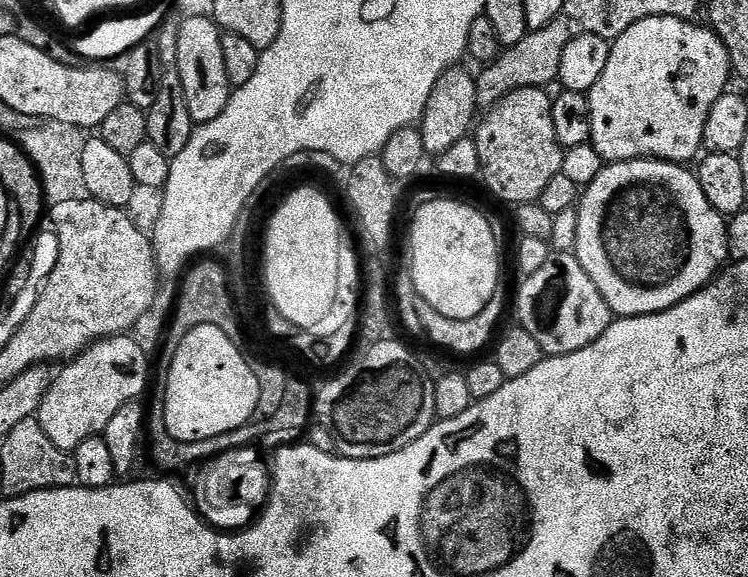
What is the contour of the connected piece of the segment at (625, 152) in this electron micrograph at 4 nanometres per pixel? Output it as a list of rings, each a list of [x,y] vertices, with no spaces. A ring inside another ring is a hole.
[[[655,16],[646,18],[642,22],[634,22],[634,26],[630,26],[630,30],[626,30],[616,40],[611,41],[611,45],[610,62],[606,62],[606,70],[602,70],[602,78],[598,78],[598,82],[594,82],[591,92],[587,93],[592,115],[592,138],[590,141],[592,147],[598,150],[598,154],[605,162],[636,160],[636,154],[643,154],[645,158],[654,160],[667,160],[669,164],[681,166],[687,165],[689,163],[687,160],[694,159],[693,161],[695,161],[704,148],[706,118],[710,118],[710,110],[714,106],[714,102],[718,102],[718,98],[730,88],[728,75],[732,72],[732,64],[728,61],[729,45],[721,40],[711,27],[691,20],[679,20],[673,16]]]

